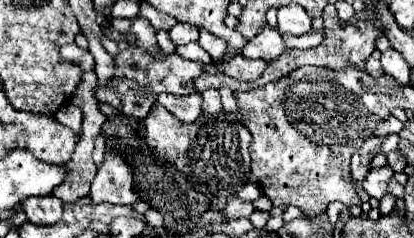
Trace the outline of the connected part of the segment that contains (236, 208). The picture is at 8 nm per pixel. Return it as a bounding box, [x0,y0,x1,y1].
[222,197,254,221]

